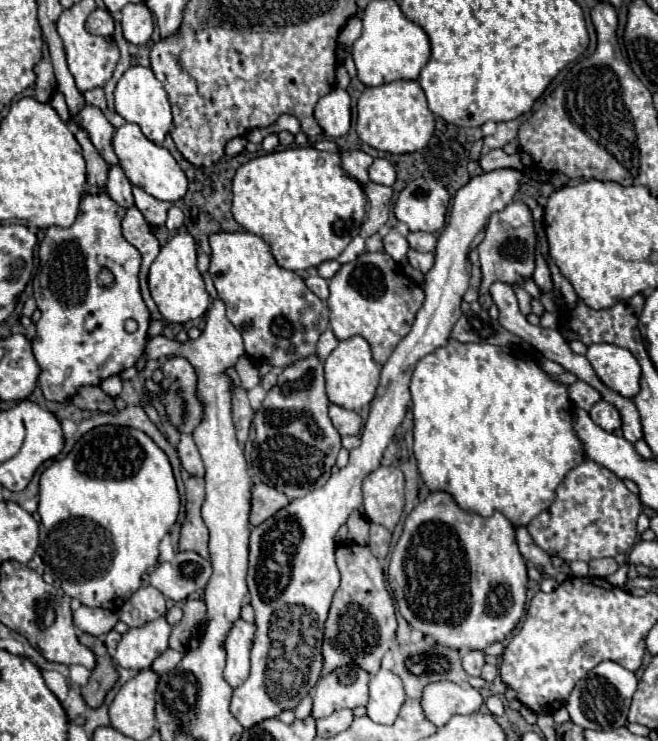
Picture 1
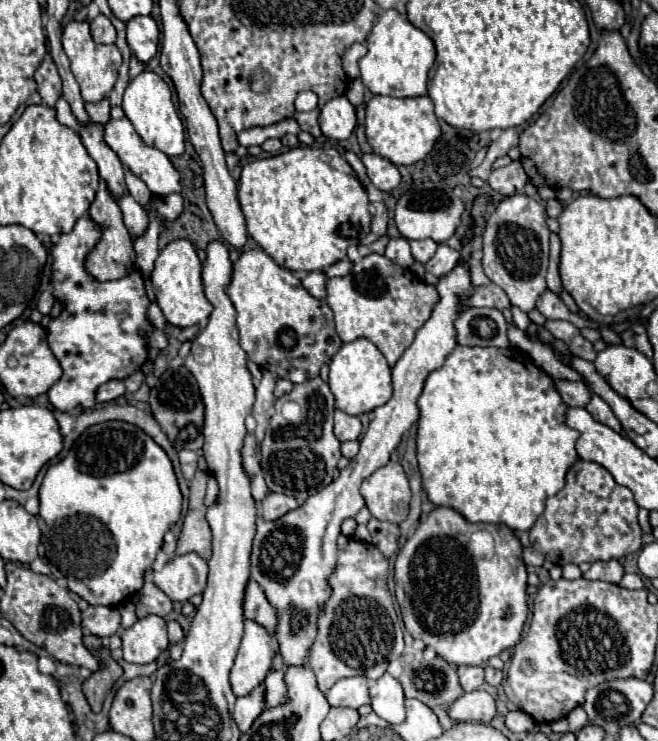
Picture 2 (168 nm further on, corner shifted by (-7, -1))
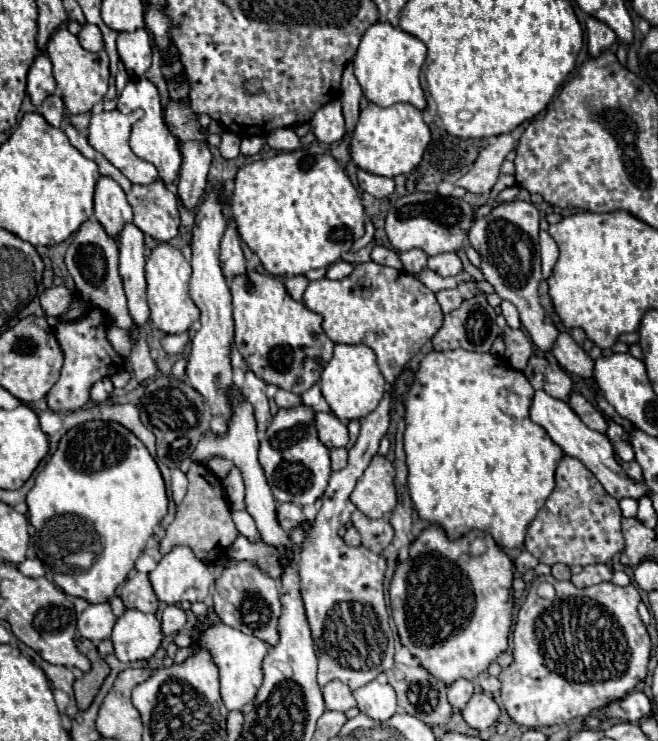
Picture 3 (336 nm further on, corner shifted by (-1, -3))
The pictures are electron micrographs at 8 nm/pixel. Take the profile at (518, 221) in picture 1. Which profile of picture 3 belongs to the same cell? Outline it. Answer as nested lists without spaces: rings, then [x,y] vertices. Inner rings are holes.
[[[513,200],[497,204],[489,216],[477,220],[469,230],[469,242],[481,256],[481,272],[485,280],[495,288],[499,298],[517,306],[523,328],[531,334],[531,340],[541,350],[551,350],[557,328],[543,324],[545,310],[539,302],[541,260],[539,260],[539,210],[531,202]]]

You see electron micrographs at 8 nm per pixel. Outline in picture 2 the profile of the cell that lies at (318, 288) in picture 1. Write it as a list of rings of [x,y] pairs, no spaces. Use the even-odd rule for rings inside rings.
[[[309,272],[309,274],[301,280],[303,288],[305,288],[311,296],[315,296],[317,300],[323,300],[323,298],[325,298],[325,282],[327,282],[327,278],[325,278],[323,272]]]

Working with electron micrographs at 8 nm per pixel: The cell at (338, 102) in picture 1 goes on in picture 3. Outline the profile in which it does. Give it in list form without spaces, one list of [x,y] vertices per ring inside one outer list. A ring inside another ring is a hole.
[[[335,100],[319,108],[319,112],[315,112],[313,120],[309,122],[309,126],[319,142],[333,144],[341,140],[345,136],[345,118],[341,110],[341,102]]]

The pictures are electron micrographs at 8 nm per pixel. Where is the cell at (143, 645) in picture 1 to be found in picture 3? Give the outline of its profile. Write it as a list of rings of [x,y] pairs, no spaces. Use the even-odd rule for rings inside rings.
[[[125,610],[125,614],[117,618],[111,634],[115,656],[121,662],[149,660],[159,650],[162,639],[159,618],[137,610]]]

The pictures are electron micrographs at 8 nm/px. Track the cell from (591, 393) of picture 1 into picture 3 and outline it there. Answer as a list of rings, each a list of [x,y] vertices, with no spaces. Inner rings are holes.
[[[531,356],[525,376],[531,380],[535,390],[545,390],[549,396],[569,402],[573,382],[559,364],[549,362],[545,356]]]

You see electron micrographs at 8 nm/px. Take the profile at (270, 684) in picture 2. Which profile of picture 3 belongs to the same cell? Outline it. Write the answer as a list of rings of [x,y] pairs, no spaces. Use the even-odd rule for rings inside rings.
[[[229,564],[221,576],[215,580],[213,594],[213,610],[219,620],[231,628],[239,628],[245,634],[253,634],[267,642],[269,646],[279,644],[277,622],[281,616],[281,598],[279,598],[279,582],[271,580],[265,572],[259,572],[253,564]]]

